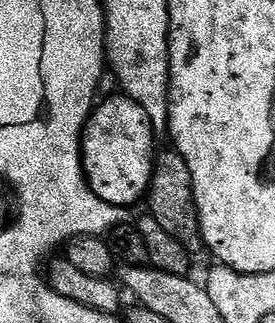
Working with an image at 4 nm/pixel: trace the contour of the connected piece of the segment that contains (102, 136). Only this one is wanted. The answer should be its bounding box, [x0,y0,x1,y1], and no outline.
[82,94,156,208]

